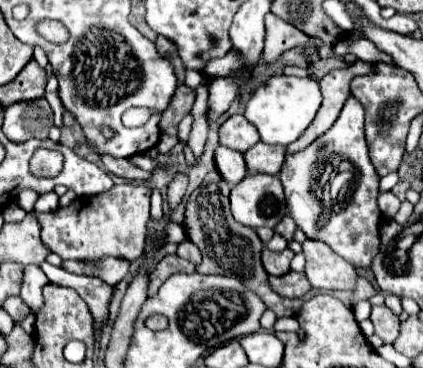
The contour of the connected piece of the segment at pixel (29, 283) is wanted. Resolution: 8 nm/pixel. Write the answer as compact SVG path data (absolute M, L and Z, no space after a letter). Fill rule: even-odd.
M25 266L25 278L23 278L23 288L21 288L21 300L27 304L29 314L37 314L37 310L41 310L43 306L43 296L41 290L47 284L47 276L43 274L43 270L39 266Z

